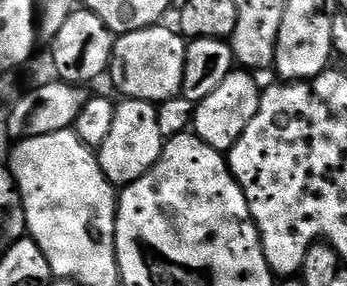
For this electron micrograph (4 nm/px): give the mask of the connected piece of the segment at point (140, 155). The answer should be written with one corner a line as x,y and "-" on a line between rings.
126,98
116,103
111,132
96,151
97,163
103,168
103,176
107,176
107,180
115,188
130,186
159,160
167,139
160,134
157,111
158,107
154,103
134,98

